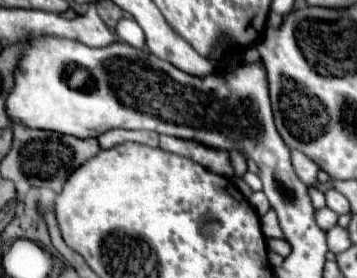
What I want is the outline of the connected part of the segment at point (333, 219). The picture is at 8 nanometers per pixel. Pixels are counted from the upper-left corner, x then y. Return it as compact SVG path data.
M328 207L318 209L318 211L316 211L316 223L318 223L324 231L328 231L330 227L334 227L334 225L338 223L338 215L336 215L334 211L330 211Z

